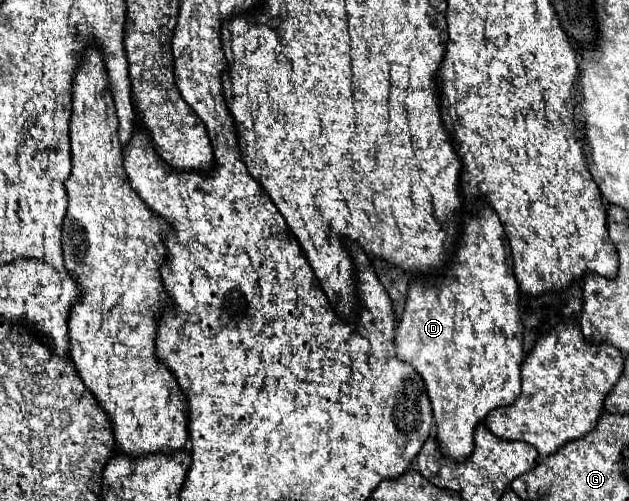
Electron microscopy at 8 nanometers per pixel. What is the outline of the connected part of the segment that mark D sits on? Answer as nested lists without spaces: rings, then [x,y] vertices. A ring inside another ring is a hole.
[[[477,203],[475,213],[463,215],[463,231],[455,257],[435,279],[415,279],[409,287],[405,311],[395,335],[397,355],[409,363],[425,381],[433,405],[437,445],[447,459],[463,463],[473,453],[475,427],[497,407],[509,405],[521,393],[523,323],[519,317],[519,287],[513,275],[509,239],[487,203]]]

